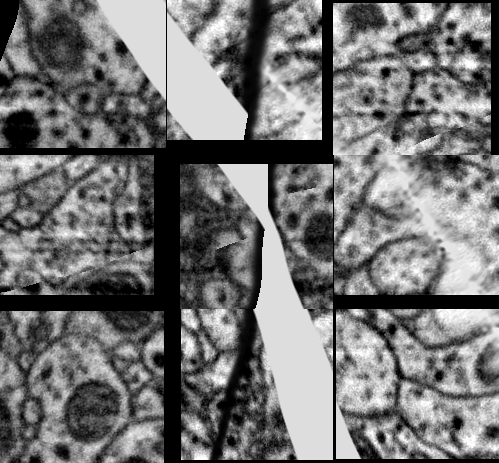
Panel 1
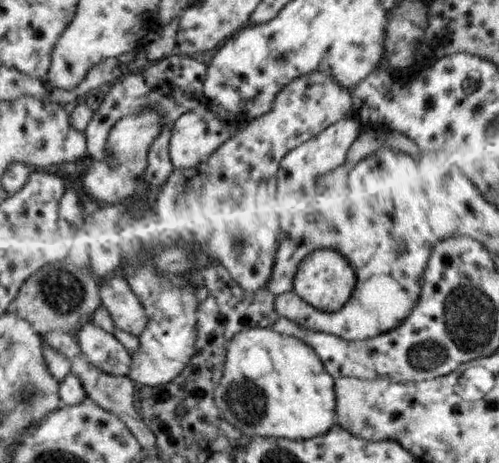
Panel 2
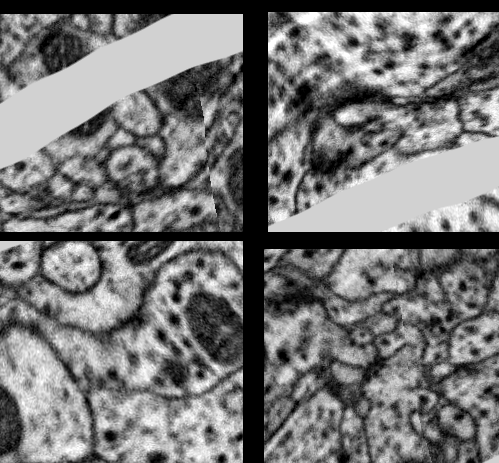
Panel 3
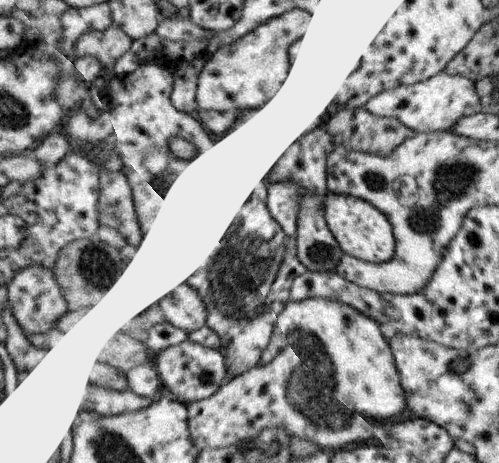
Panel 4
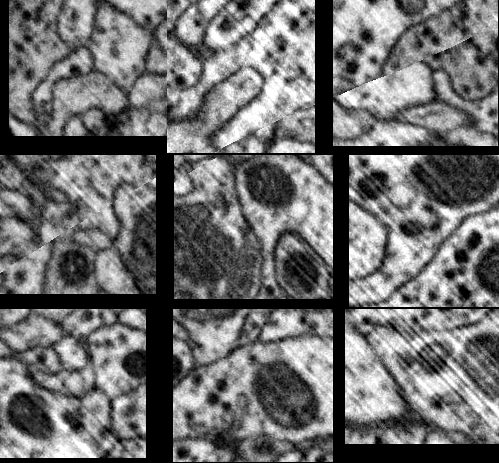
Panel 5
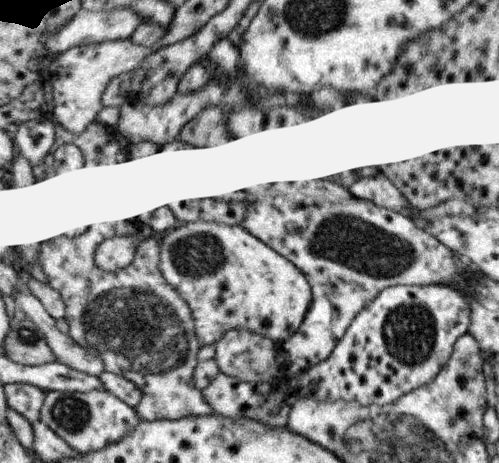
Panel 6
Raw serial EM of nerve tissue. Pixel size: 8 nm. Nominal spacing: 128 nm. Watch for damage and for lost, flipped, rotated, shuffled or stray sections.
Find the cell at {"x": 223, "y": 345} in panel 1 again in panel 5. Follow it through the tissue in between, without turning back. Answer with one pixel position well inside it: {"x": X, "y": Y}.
{"x": 112, "y": 274}

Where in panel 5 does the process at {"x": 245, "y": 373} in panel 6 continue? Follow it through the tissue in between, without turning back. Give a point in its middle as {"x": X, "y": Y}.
{"x": 301, "y": 273}

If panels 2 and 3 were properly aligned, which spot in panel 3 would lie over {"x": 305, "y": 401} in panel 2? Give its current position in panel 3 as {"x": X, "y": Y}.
{"x": 55, "y": 416}

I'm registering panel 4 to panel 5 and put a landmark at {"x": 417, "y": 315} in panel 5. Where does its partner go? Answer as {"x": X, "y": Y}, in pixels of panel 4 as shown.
{"x": 436, "y": 330}

